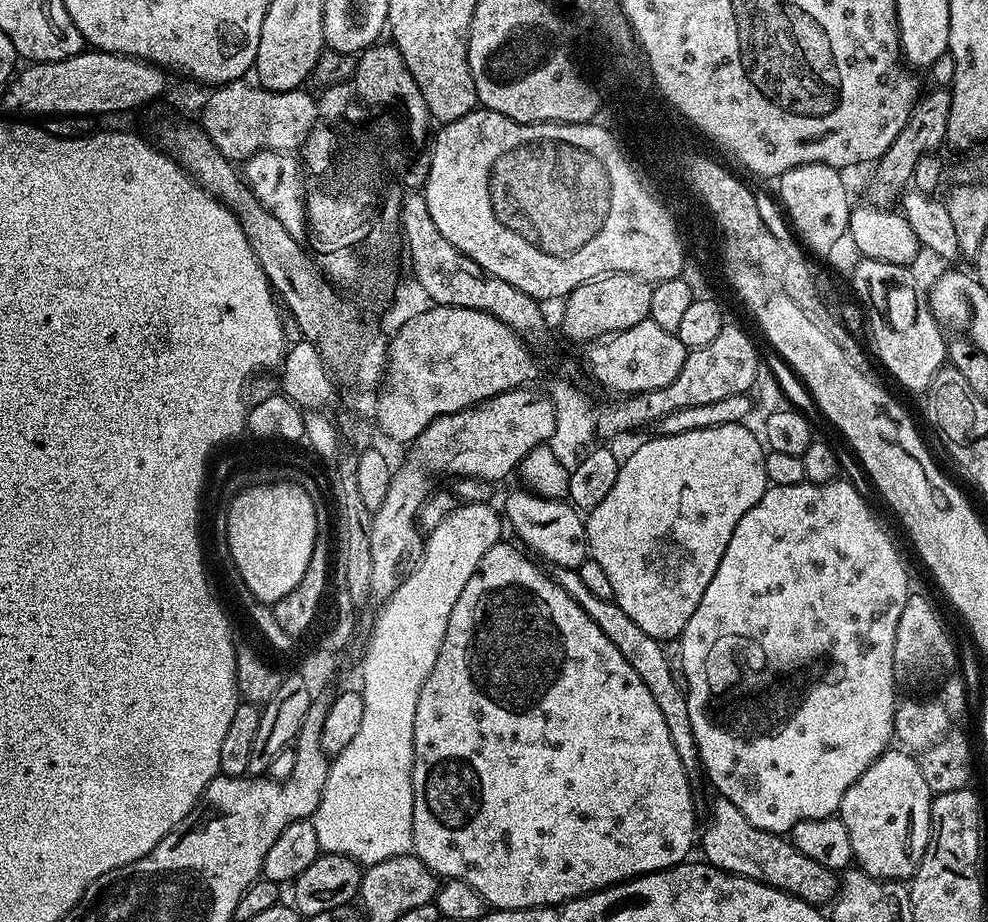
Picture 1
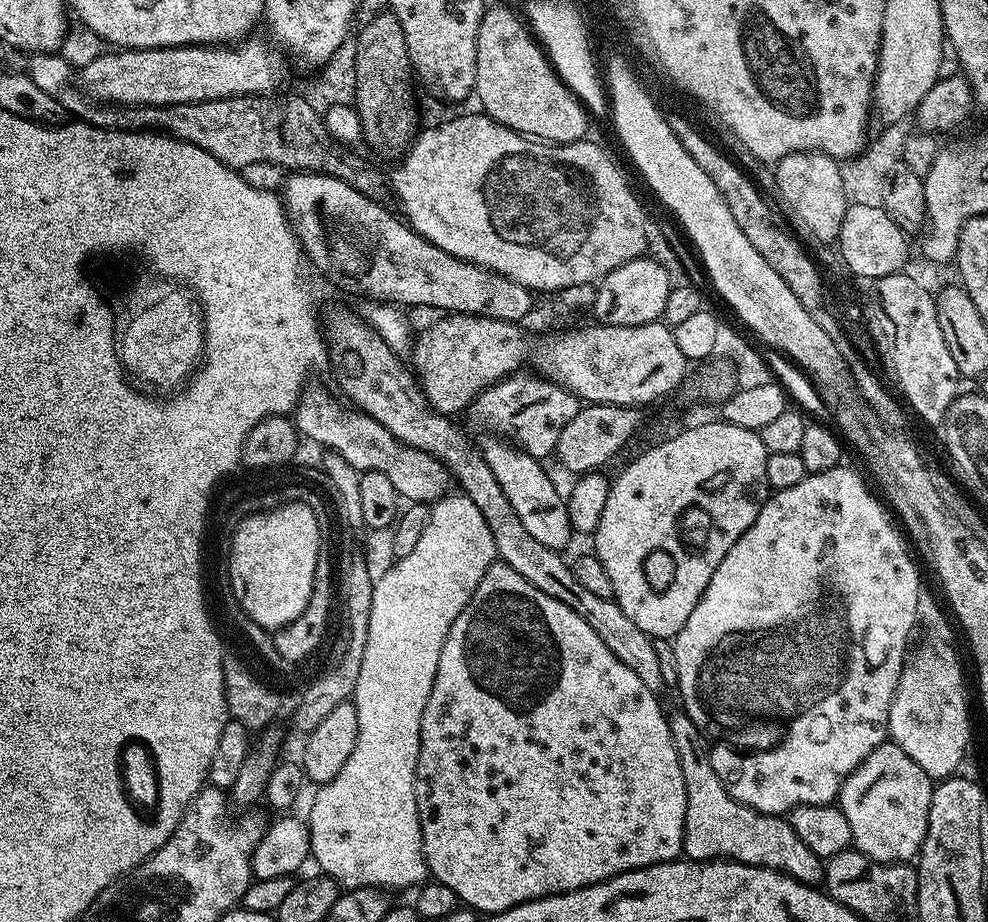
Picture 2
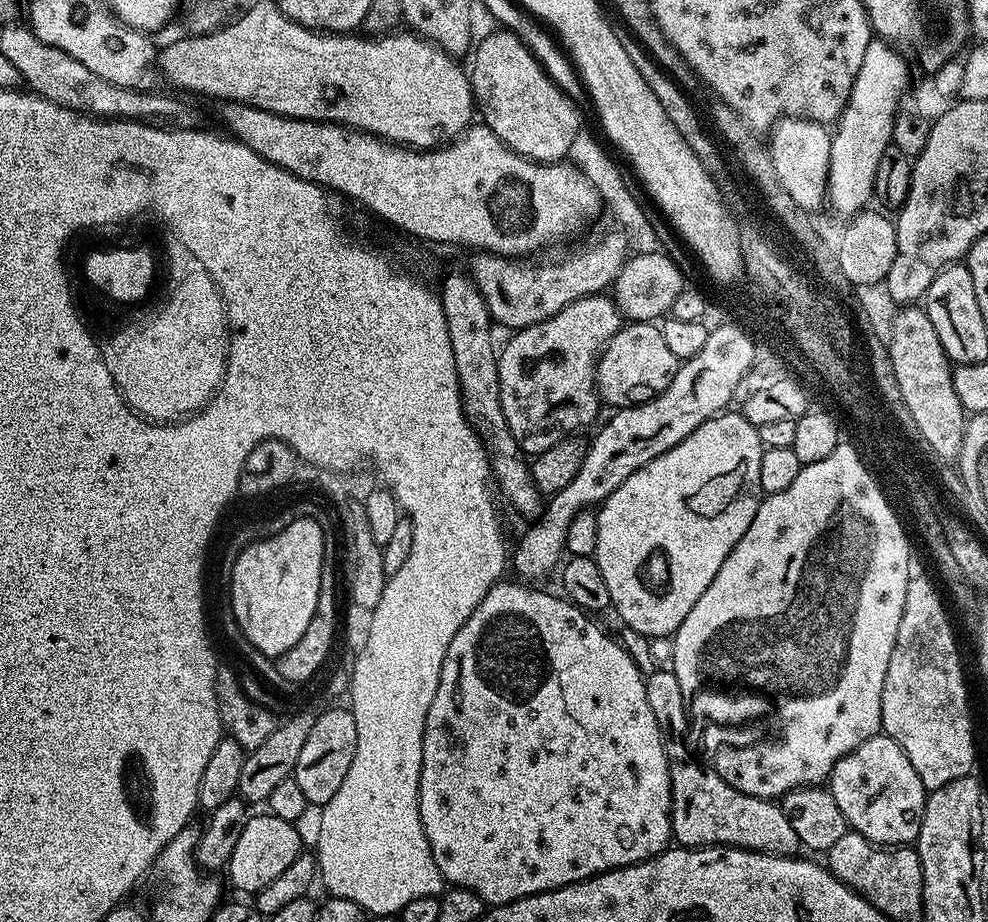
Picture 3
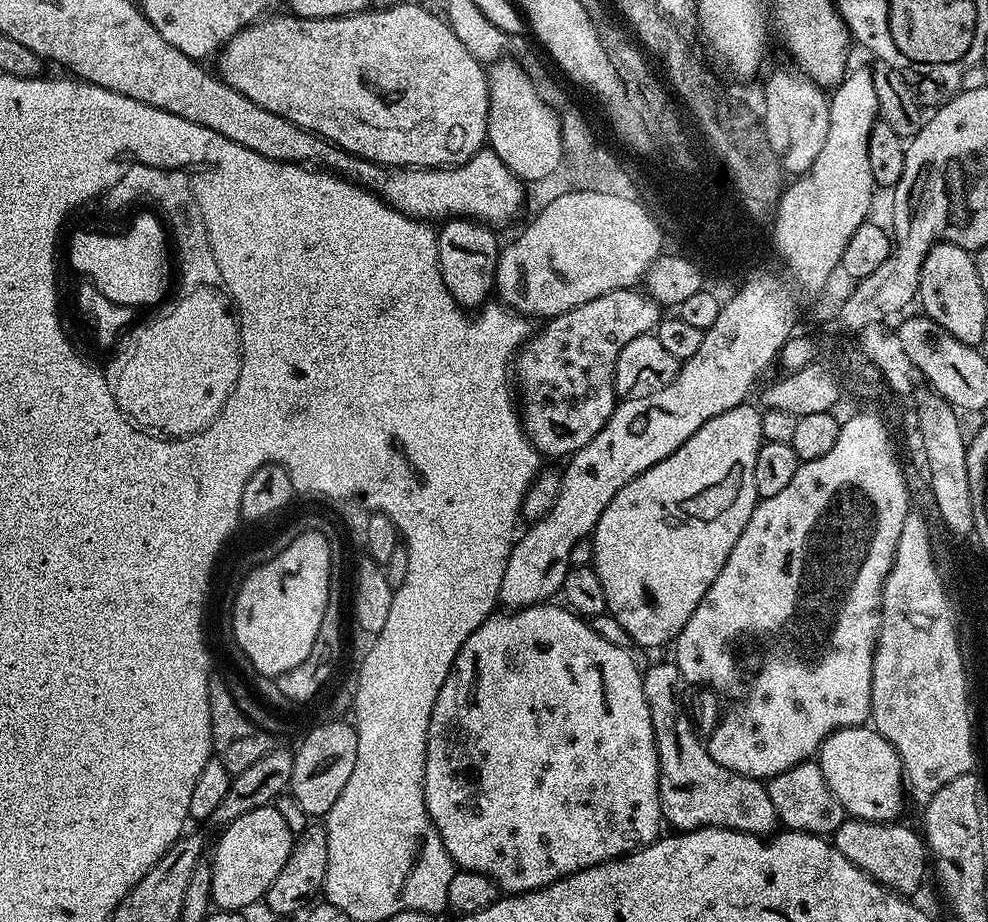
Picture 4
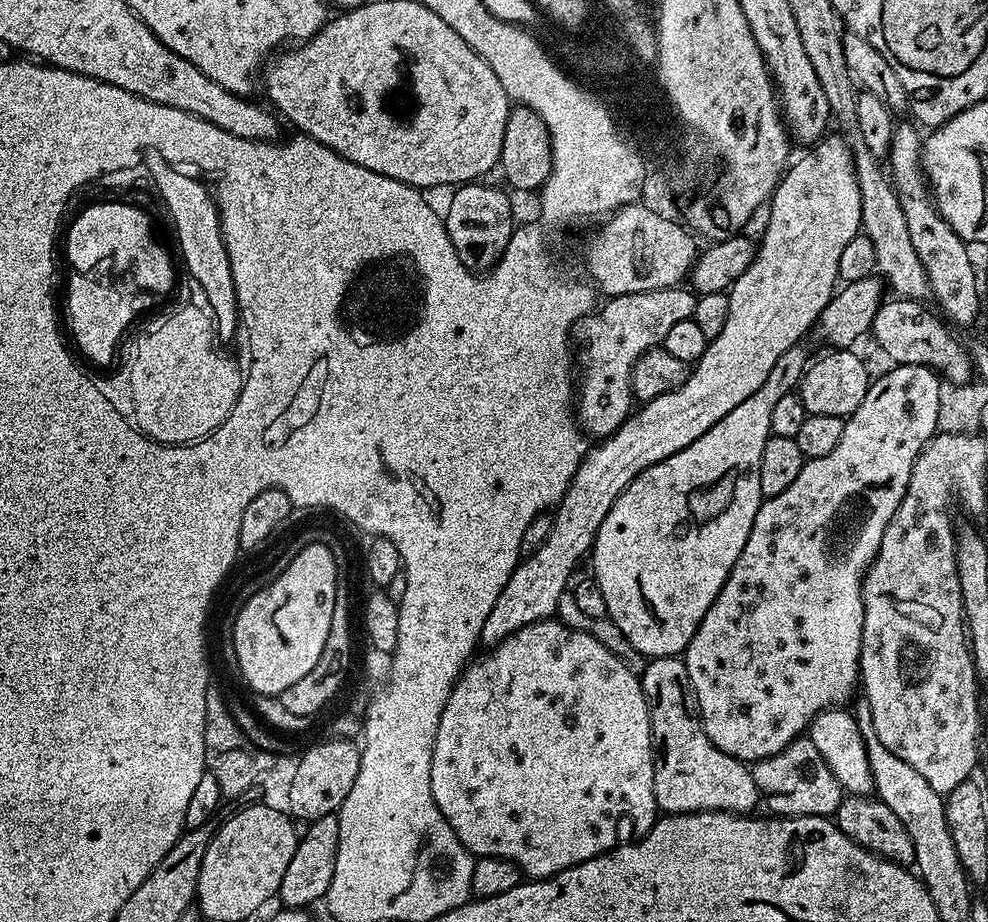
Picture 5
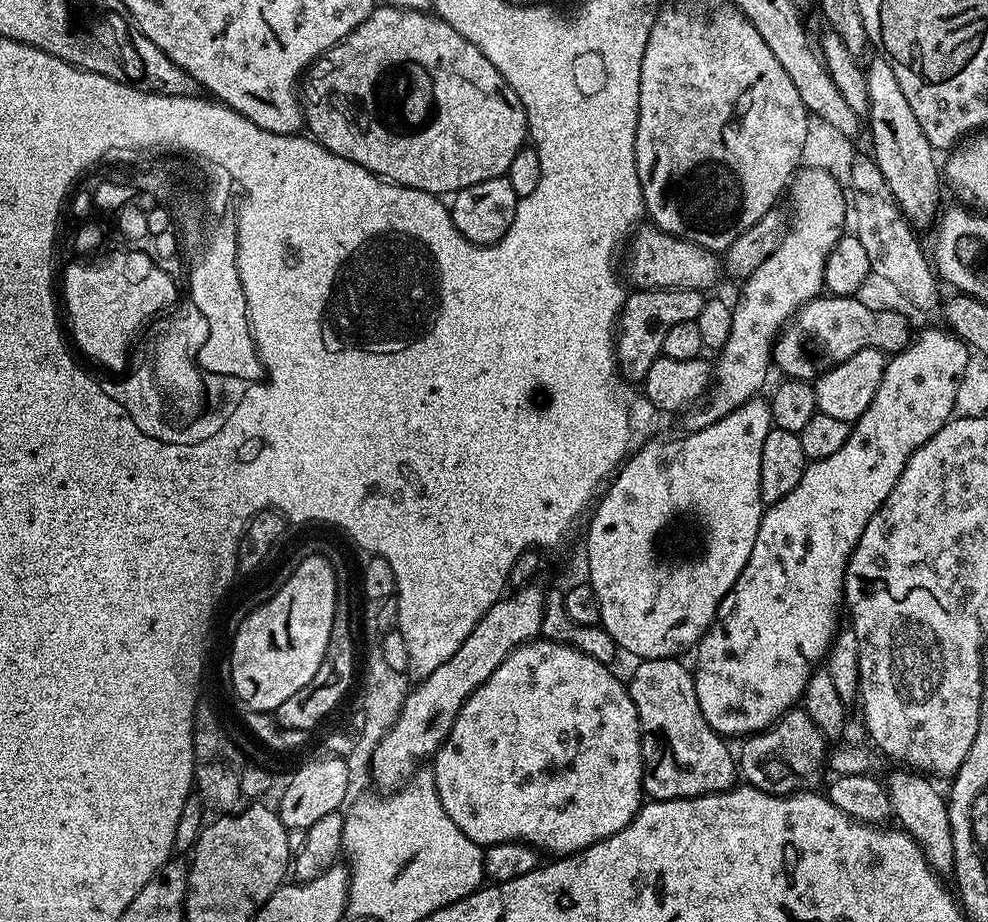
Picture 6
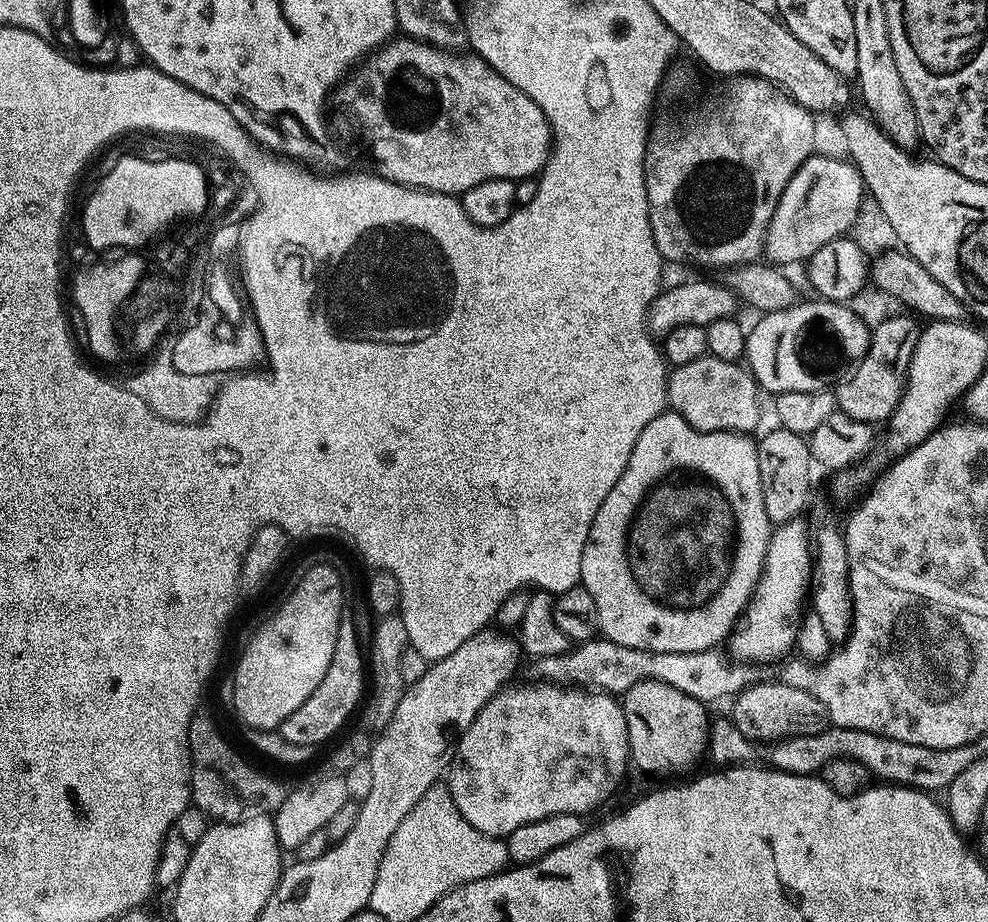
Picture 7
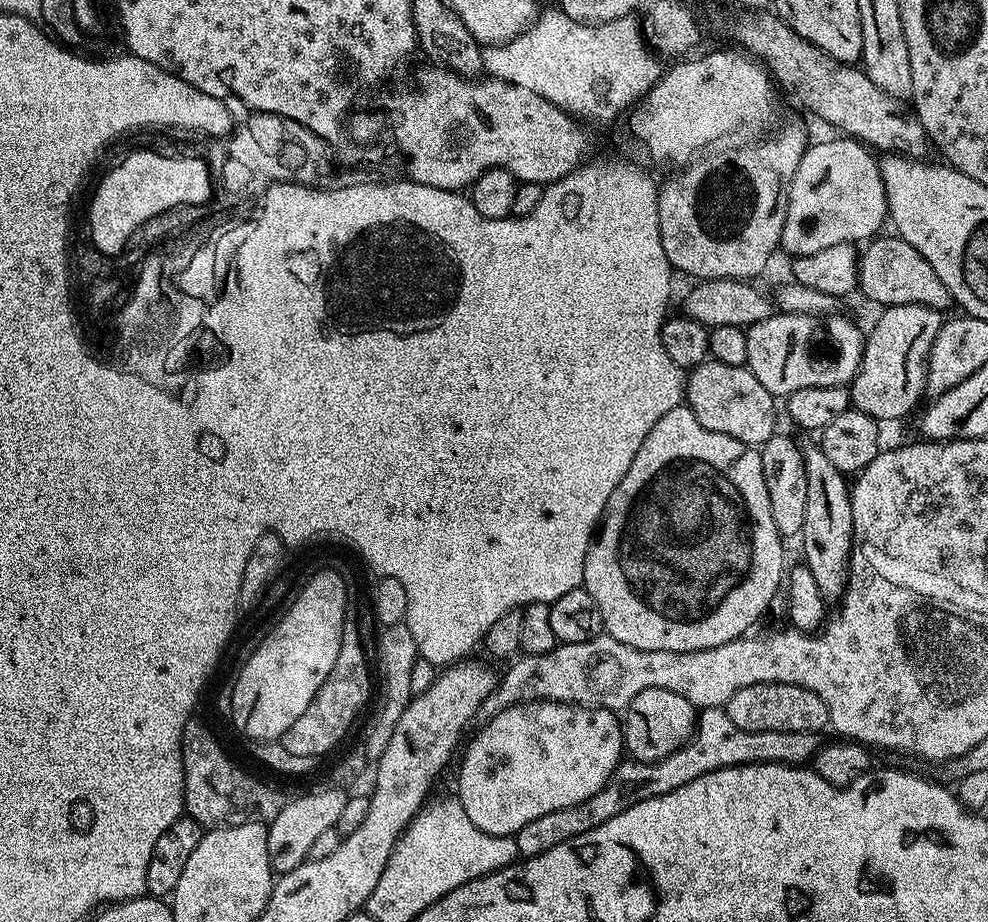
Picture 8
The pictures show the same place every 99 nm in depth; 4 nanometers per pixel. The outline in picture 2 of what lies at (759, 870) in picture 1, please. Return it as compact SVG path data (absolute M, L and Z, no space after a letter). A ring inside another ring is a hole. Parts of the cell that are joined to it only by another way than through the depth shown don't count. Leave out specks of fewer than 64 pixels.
M676 706L673 712L667 713L667 718L678 750L678 766L682 766L682 778L686 782L683 855L690 860L737 860L740 864L785 872L803 884L823 885L824 861L794 834L784 816L755 812L728 795L707 755L692 745L694 725L683 707Z

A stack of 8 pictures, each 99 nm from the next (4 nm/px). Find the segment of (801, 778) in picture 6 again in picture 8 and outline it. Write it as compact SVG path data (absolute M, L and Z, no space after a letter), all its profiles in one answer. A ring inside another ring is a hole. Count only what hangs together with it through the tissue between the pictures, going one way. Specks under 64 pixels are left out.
M766 682L765 684L746 686L728 699L726 711L730 722L734 722L734 726L747 732L798 730L799 732L820 734L823 733L823 728L829 727L828 711L822 698L818 698L818 694L814 694L797 684Z

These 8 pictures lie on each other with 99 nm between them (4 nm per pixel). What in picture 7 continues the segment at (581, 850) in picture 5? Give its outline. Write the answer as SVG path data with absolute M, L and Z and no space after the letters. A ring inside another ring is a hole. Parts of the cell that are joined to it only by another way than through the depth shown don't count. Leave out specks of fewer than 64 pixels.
M513 683L501 688L478 710L474 722L470 722L456 743L456 753L446 773L446 787L462 818L483 836L507 838L518 825L557 813L587 817L587 812L594 811L615 794L630 769L623 703L601 690L555 683Z

